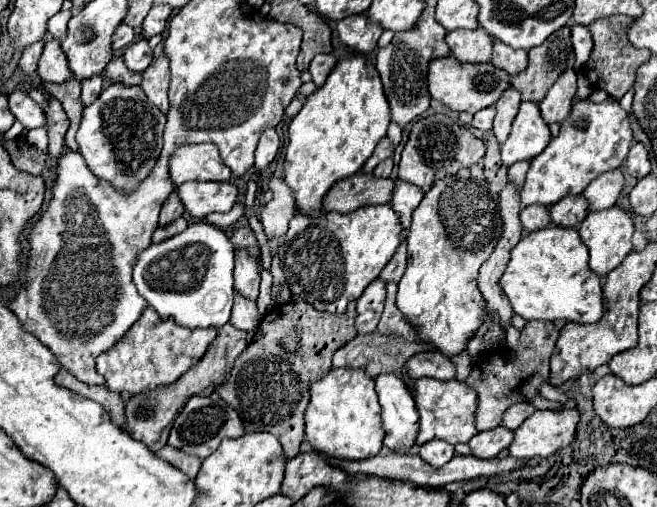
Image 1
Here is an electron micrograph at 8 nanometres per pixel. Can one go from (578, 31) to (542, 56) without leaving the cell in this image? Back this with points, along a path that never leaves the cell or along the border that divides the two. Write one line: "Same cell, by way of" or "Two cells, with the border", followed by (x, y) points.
Two cells, with the border (571, 24), (571, 41), (573, 51), (575, 54), (575, 64), (572, 66), (572, 68)

